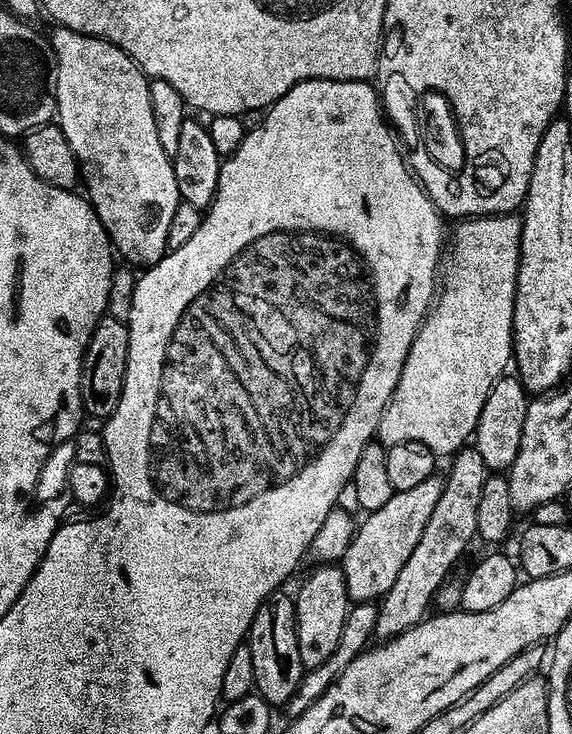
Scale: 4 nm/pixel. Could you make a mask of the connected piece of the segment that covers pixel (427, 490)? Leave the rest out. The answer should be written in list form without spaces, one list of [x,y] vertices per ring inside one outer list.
[[[433,474],[426,482],[414,486],[414,490],[393,492],[386,506],[363,517],[365,520],[357,527],[356,537],[350,542],[342,561],[349,601],[376,602],[388,593],[390,586],[394,586],[402,566],[406,566],[410,554],[414,554],[414,546],[418,546],[422,530],[426,530],[426,522],[430,522],[443,489],[444,476]]]

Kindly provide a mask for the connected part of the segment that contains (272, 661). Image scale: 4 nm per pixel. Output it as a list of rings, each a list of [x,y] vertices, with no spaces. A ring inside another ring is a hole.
[[[273,594],[262,602],[258,614],[246,637],[246,647],[254,662],[255,691],[270,706],[287,705],[288,700],[300,689],[300,680],[306,669],[298,654],[298,634],[296,633],[296,606],[291,595]]]

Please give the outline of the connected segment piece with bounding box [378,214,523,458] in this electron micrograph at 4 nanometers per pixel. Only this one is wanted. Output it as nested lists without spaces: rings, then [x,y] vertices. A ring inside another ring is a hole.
[[[497,214],[464,218],[457,223],[460,225],[453,236],[451,233],[450,251],[442,264],[442,291],[435,297],[434,307],[424,317],[410,346],[398,386],[380,419],[379,443],[391,446],[398,442],[422,442],[437,457],[448,458],[465,447],[464,439],[475,433],[486,394],[509,371],[513,359],[512,319],[520,265],[521,221],[516,214]]]

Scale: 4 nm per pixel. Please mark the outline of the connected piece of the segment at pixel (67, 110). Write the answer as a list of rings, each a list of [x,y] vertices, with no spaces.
[[[56,26],[50,36],[50,47],[56,61],[56,115],[55,119],[60,125],[62,134],[66,134],[66,142],[70,142],[70,150],[74,150],[79,175],[82,177],[82,184],[88,187],[87,199],[90,201],[93,210],[98,214],[102,226],[108,232],[108,238],[112,241],[113,249],[125,256],[127,263],[132,266],[144,264],[151,266],[156,264],[169,251],[168,235],[170,234],[170,221],[174,218],[174,210],[178,210],[181,204],[178,182],[174,178],[172,169],[172,157],[169,152],[162,150],[162,142],[158,142],[158,126],[154,126],[154,110],[150,106],[150,83],[149,77],[136,64],[135,60],[126,50],[122,50],[118,44],[104,39],[103,36],[87,36],[85,32],[72,30],[63,26]]]

